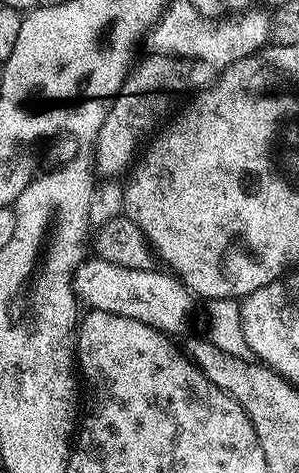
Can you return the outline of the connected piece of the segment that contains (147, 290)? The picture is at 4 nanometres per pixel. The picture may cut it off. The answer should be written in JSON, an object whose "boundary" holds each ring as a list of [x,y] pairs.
{"boundary":[[[92,256],[75,269],[75,296],[88,310],[109,311],[125,319],[137,319],[168,335],[183,333],[191,325],[196,298],[174,273],[158,273],[157,269],[117,267],[117,263],[105,263],[105,259]]]}

